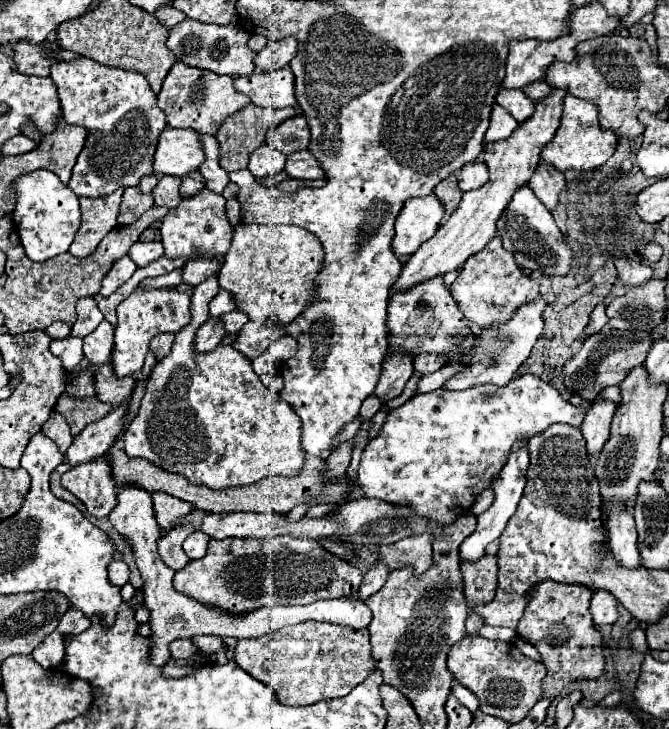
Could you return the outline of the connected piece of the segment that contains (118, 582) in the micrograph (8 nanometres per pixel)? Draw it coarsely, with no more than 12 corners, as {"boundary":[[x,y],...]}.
{"boundary":[[112,559],[108,581],[116,587],[128,583],[130,569],[124,561]]}

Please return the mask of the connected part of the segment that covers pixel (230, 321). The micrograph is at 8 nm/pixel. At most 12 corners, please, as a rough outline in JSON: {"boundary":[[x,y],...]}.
{"boundary":[[238,309],[222,317],[226,333],[238,333],[248,315]]}

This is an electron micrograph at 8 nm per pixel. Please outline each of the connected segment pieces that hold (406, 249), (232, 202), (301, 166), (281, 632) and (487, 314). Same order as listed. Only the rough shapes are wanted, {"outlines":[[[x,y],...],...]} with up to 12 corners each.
{"outlines":[[[434,193],[408,199],[396,219],[398,257],[436,233],[444,205]],[[237,199],[226,202],[226,214],[232,229],[240,223]],[[308,151],[288,155],[284,173],[292,179],[324,179]],[[306,621],[240,639],[234,661],[282,705],[348,695],[368,629]],[[496,235],[468,257],[450,293],[468,321],[506,323],[536,299]]]}

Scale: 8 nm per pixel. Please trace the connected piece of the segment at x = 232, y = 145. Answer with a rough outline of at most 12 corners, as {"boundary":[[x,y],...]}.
{"boundary":[[250,105],[222,121],[214,135],[220,167],[246,169],[268,129],[298,115]]}

